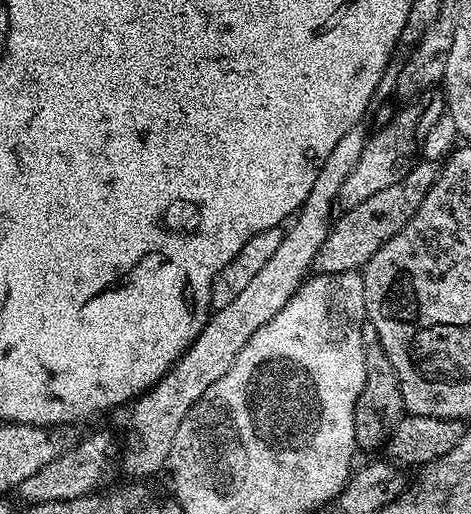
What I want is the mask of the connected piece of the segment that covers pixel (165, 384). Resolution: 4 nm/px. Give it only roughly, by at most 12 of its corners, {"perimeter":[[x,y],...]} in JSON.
{"perimeter":[[368,133],[333,146],[269,263],[134,401],[121,468],[164,471],[185,414],[308,279]]}

